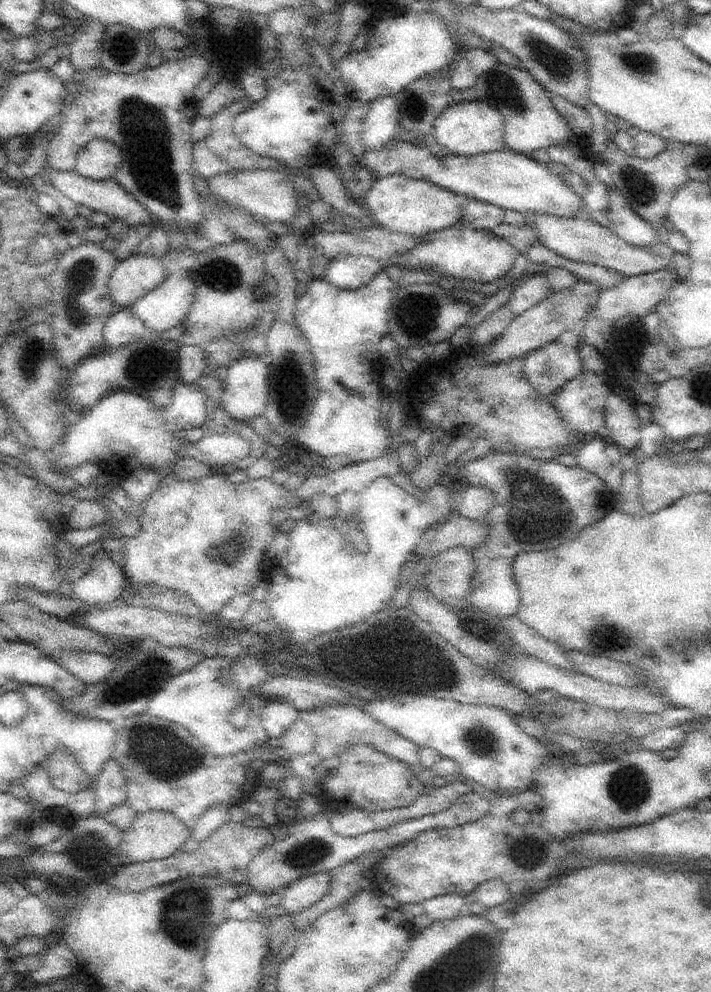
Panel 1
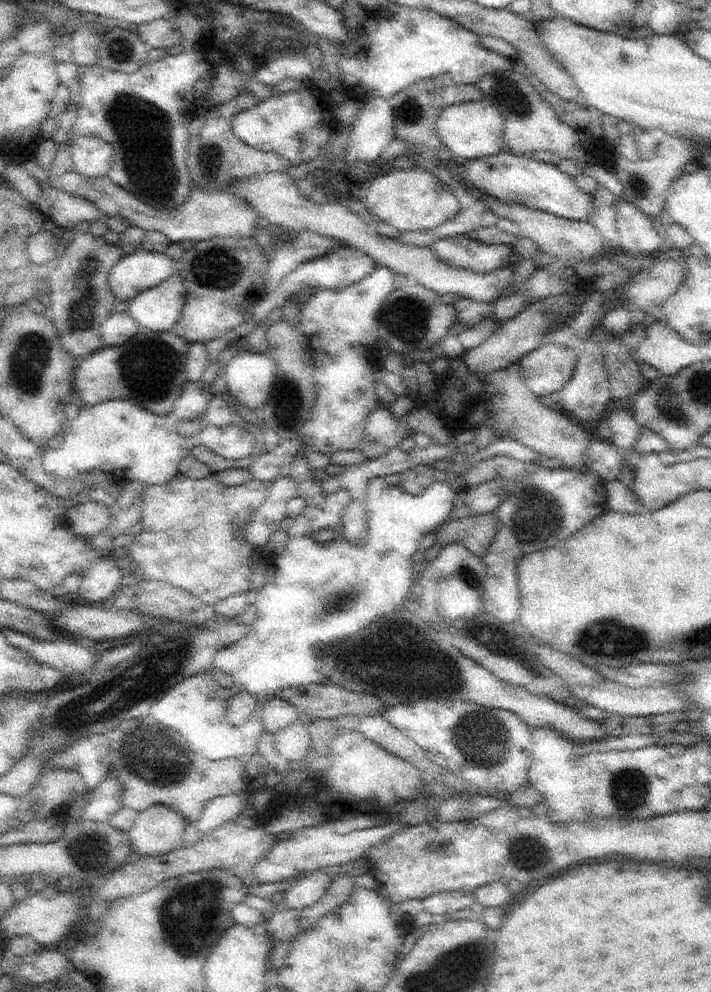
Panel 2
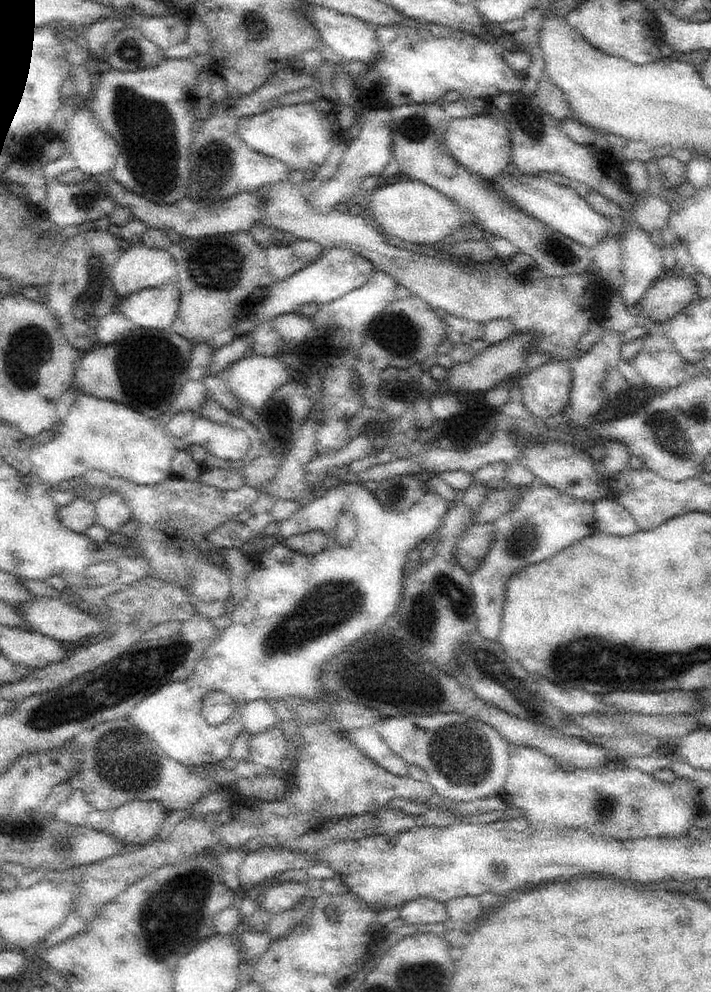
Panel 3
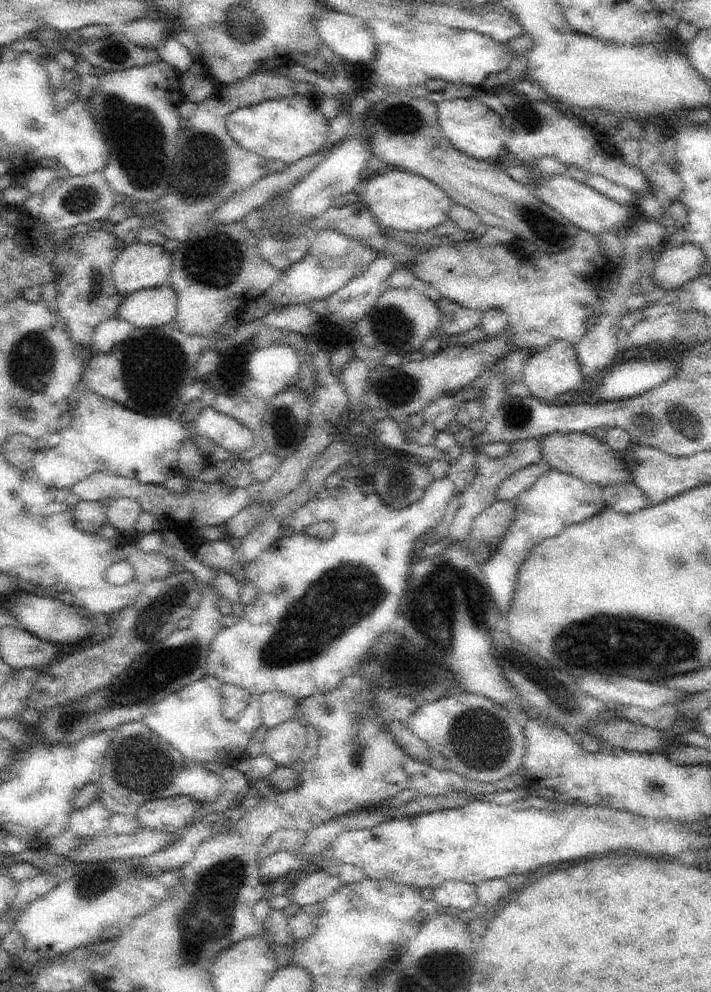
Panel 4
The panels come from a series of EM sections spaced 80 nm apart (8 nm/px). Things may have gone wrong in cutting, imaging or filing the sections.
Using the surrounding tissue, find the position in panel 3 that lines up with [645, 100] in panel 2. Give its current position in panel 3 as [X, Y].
[654, 123]

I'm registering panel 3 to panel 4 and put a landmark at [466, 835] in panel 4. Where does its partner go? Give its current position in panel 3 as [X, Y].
[441, 849]

